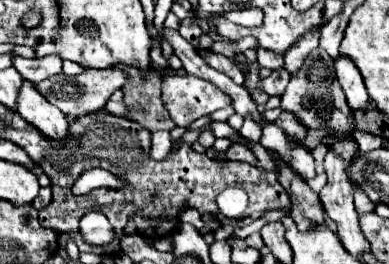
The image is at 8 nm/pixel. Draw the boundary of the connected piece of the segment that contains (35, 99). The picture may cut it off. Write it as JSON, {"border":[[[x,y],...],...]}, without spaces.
{"border":[[[24,81],[24,89],[20,89],[18,97],[18,113],[36,127],[46,139],[60,141],[68,137],[68,117],[54,105],[48,105],[40,93],[36,93],[30,81]]]}

